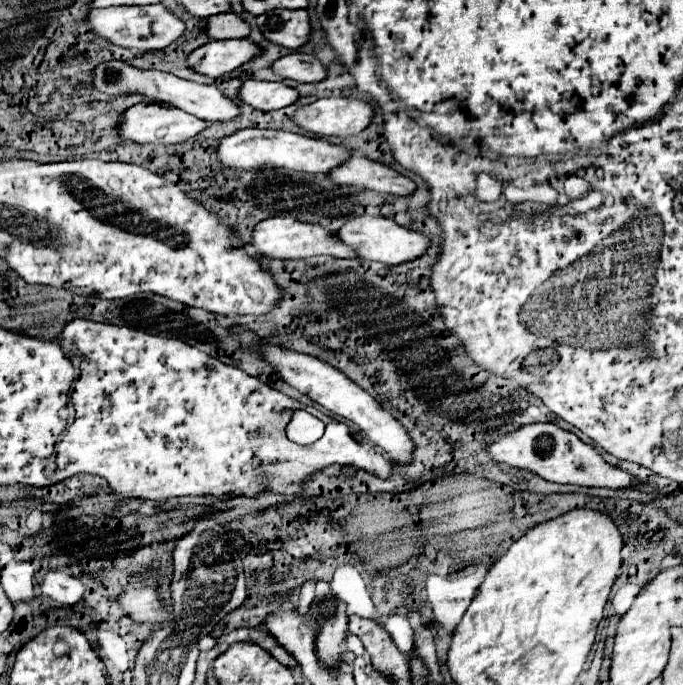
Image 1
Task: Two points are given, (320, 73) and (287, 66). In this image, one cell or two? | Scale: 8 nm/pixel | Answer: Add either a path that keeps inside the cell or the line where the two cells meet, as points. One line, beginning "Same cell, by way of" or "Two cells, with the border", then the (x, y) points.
Same cell, by way of (304, 74)

